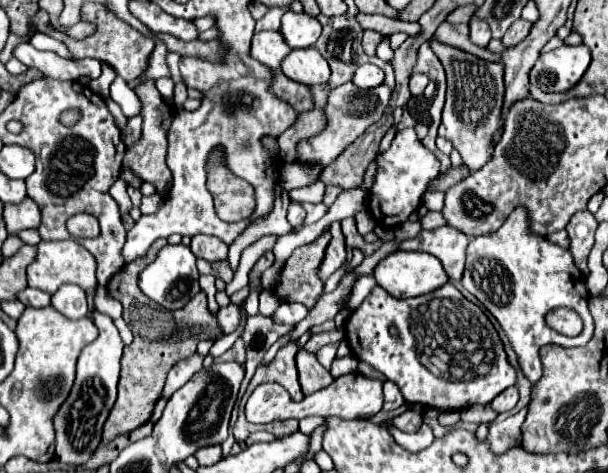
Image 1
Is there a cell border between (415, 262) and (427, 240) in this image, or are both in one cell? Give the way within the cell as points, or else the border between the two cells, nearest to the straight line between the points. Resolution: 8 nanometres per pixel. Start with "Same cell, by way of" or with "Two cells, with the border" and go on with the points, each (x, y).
Two cells, with the border (397, 250), (430, 253), (430, 255), (437, 257), (440, 263), (442, 263), (442, 267), (446, 270), (449, 282)

